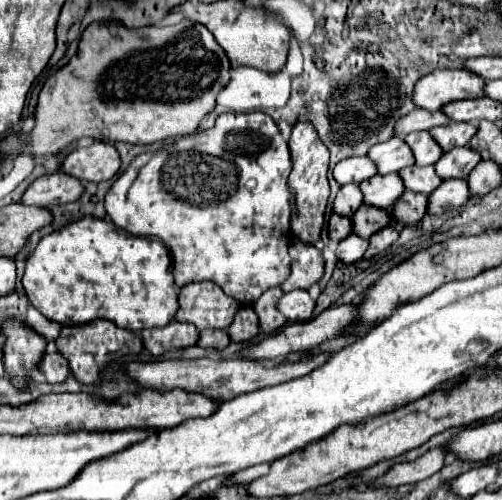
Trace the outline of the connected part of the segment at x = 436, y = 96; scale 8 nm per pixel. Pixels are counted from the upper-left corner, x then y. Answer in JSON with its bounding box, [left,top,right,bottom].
[414,69,484,111]

